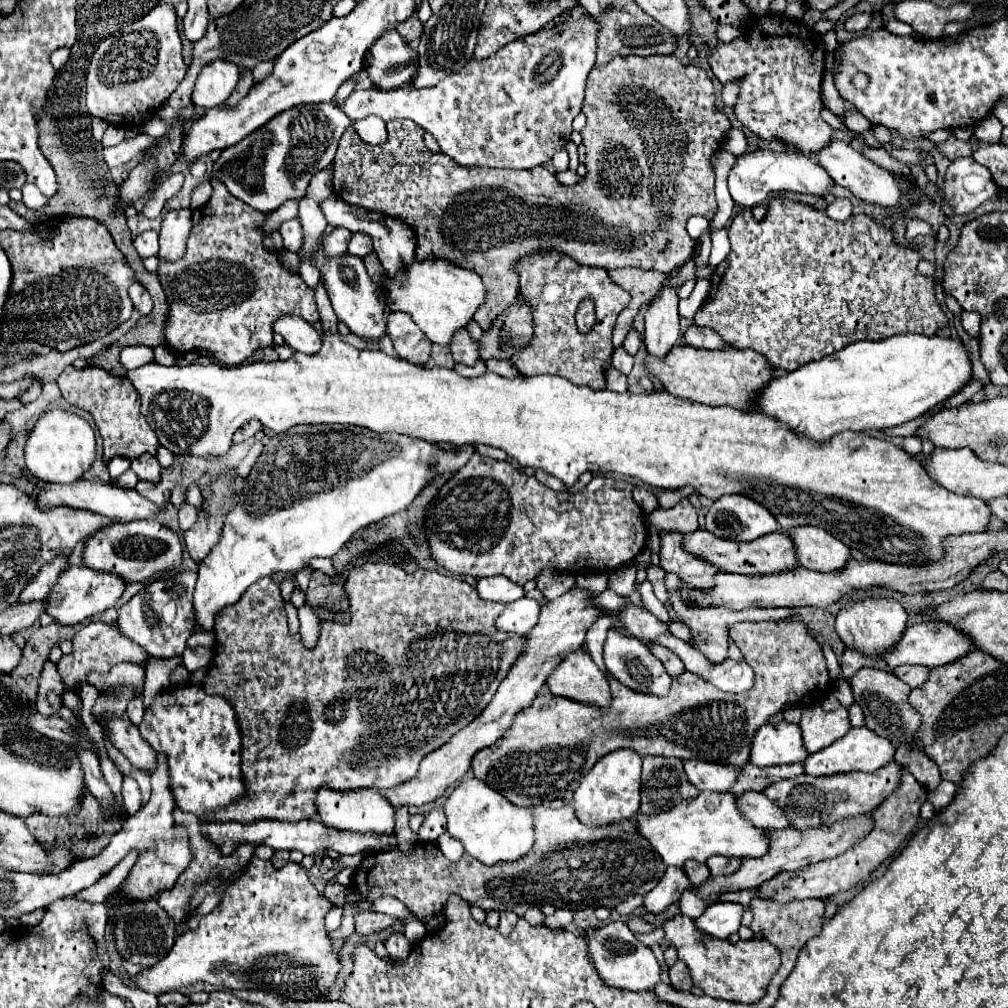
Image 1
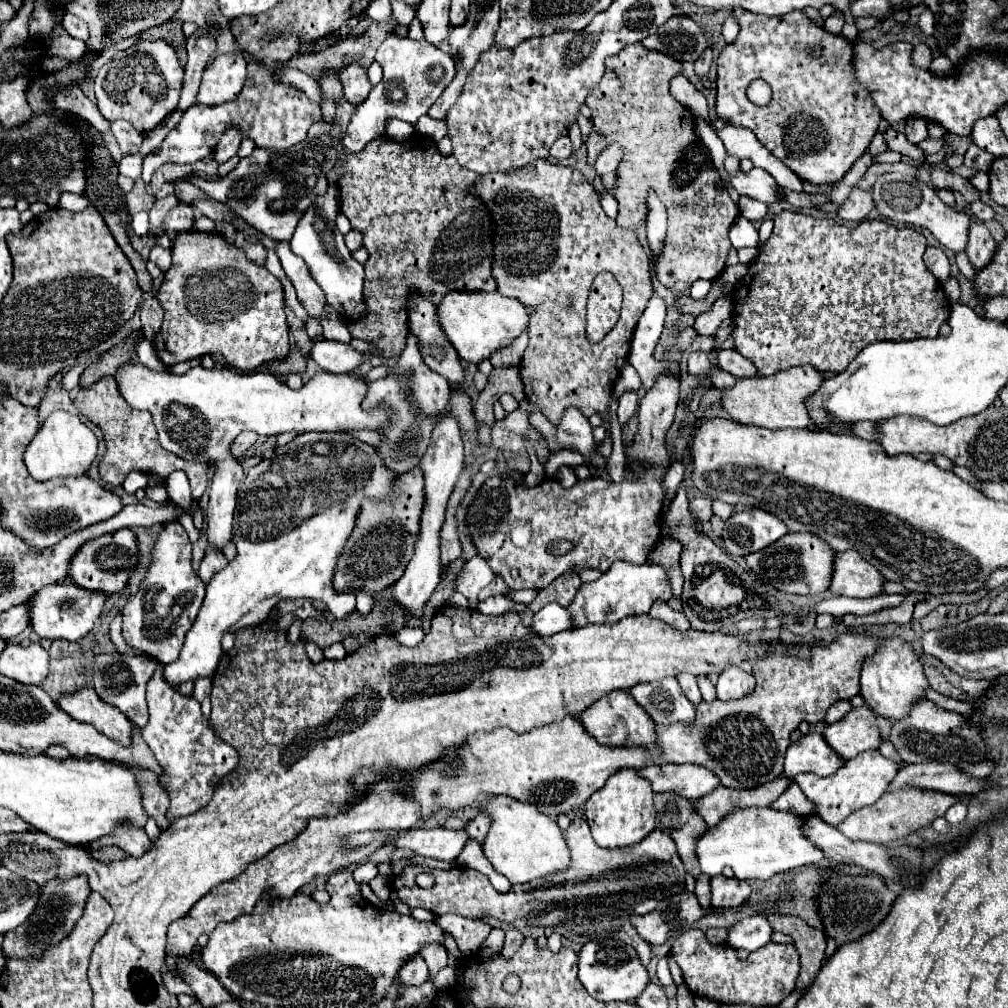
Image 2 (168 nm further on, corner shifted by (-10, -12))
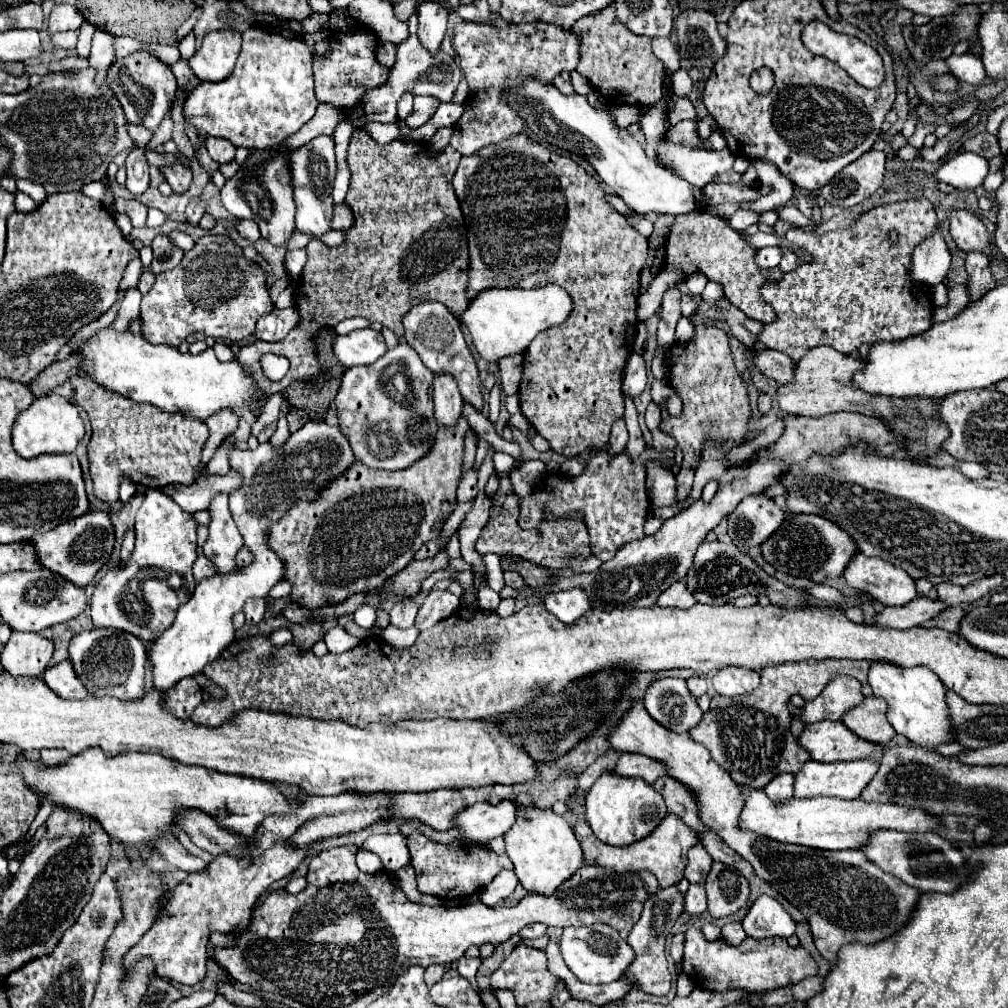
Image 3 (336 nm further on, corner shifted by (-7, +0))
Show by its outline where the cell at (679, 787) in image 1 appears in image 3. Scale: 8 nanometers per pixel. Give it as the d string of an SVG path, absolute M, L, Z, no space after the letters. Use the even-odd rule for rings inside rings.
M699 844L689 848L689 862L685 868L685 878L689 882L703 882L707 878L707 872L713 864L713 858L707 854L707 850Z

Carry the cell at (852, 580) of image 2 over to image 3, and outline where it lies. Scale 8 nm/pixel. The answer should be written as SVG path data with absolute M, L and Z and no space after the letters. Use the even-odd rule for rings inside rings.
M859 552L843 570L843 578L851 588L871 594L883 606L903 606L917 594L913 578L903 570L883 558L869 558Z

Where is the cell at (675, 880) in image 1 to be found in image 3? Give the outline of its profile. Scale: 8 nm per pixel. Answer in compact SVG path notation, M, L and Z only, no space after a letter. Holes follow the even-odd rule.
M675 886L661 888L655 894L651 894L643 904L641 918L635 922L635 926L627 938L629 946L635 950L635 962L631 964L631 970L627 970L625 976L631 978L631 982L635 982L635 986L641 986L647 994L663 996L669 992L671 974L667 970L667 960L665 960L665 938L671 932L675 920L683 912L683 898L685 896Z

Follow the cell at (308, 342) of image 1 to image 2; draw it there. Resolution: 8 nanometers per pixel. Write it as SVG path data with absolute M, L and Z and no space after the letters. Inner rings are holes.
M314 340L310 348L310 358L316 360L324 370L334 374L354 372L366 360L366 356L354 350L350 344L334 340Z

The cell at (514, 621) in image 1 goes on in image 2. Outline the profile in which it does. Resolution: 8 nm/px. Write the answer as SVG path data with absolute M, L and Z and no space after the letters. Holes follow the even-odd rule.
M546 604L540 612L534 614L532 630L540 636L552 636L572 628L572 614L560 604Z

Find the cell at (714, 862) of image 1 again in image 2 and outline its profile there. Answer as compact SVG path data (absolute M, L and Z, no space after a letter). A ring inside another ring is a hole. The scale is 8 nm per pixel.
M722 874L710 878L712 884L712 908L738 908L750 896L748 882L738 878L726 878Z

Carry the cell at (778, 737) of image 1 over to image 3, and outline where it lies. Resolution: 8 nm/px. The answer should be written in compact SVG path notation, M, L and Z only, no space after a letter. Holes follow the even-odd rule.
M815 722L807 724L803 734L797 738L797 744L811 754L817 762L843 762L843 760L861 760L875 758L879 760L883 750L871 742L855 738L841 722Z

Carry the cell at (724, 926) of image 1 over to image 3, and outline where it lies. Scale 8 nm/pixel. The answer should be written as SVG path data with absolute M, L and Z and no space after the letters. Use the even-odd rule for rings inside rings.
M761 894L751 904L741 926L749 938L757 938L757 940L769 938L769 936L789 938L791 934L795 934L795 928L797 928L789 912L775 898L767 894Z

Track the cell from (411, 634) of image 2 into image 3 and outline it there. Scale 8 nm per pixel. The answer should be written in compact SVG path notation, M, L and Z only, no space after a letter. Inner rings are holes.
M431 590L429 596L425 598L423 606L417 612L415 628L427 630L435 622L451 616L457 608L459 608L459 598L455 594L451 594L449 590Z

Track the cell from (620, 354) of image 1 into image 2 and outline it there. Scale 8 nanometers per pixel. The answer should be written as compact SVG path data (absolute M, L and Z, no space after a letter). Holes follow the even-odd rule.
M628 392L628 394L622 394L620 406L618 406L618 410L616 410L620 426L626 426L626 424L628 424L628 420L630 420L630 416L634 414L636 406L638 406L638 394L636 394L636 392Z

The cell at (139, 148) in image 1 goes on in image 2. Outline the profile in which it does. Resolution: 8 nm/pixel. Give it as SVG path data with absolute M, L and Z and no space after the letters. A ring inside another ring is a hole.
M252 58L248 60L248 76L242 92L224 104L218 106L202 106L194 104L190 106L178 126L164 138L162 150L156 154L148 154L144 158L142 166L142 180L150 184L152 174L162 166L162 164L192 164L198 160L204 160L210 156L220 142L222 134L226 132L228 126L236 126L244 138L254 140L256 148L266 148L266 150L286 150L298 142L302 142L308 134L308 128L314 122L320 122L320 106L312 102L304 92L296 90L290 84L280 82L278 78L280 70L266 70L260 62L254 62Z

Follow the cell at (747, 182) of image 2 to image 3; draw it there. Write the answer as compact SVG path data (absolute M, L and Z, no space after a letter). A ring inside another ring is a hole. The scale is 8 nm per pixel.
M663 142L659 146L659 162L677 168L687 182L705 188L715 180L715 176L723 176L733 168L735 154L731 154L729 148L719 152L689 150L683 146L673 146Z

